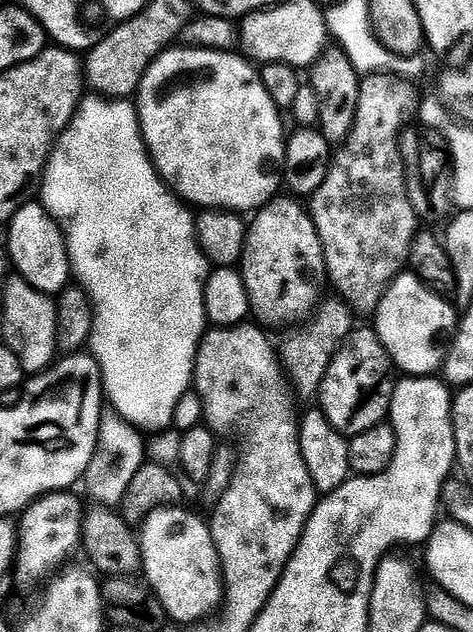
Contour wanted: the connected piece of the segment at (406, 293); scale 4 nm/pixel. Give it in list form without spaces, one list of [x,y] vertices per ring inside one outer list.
[[[404,270],[383,289],[383,297],[373,313],[373,327],[380,342],[391,355],[391,363],[408,377],[434,377],[443,367],[449,345],[457,331],[457,312],[450,299],[438,296],[417,279],[414,272]]]

